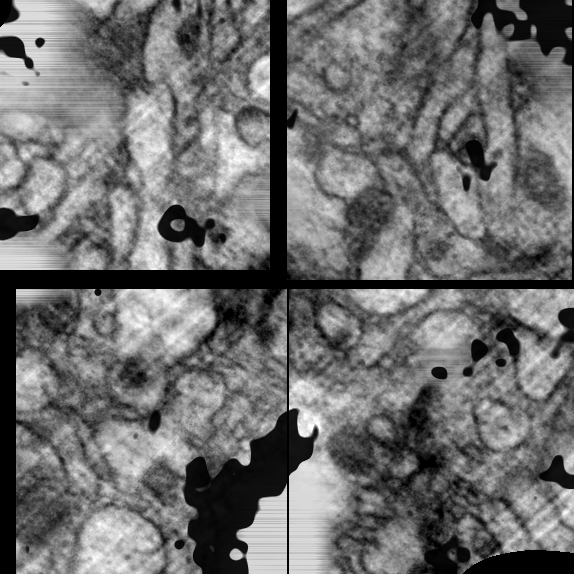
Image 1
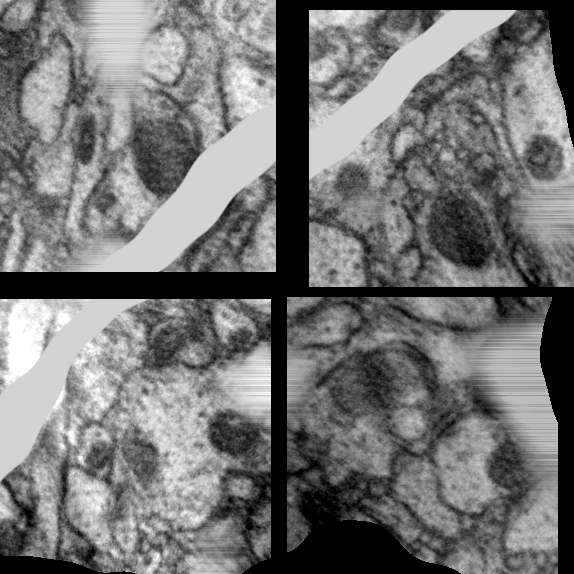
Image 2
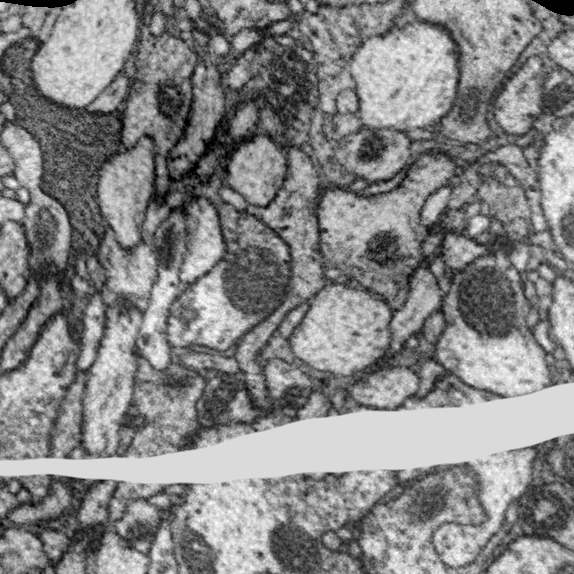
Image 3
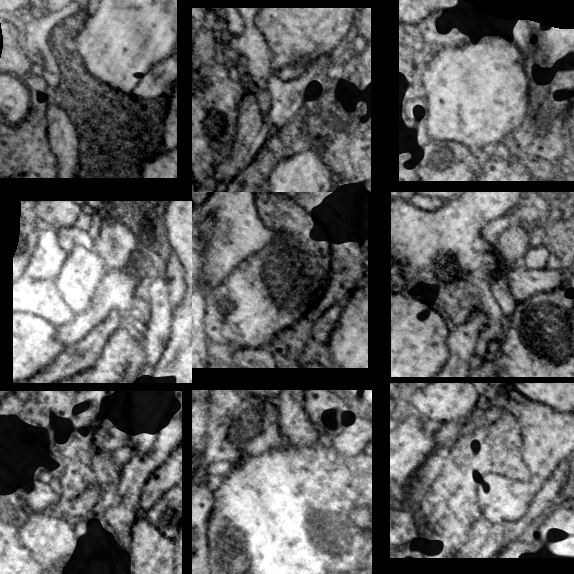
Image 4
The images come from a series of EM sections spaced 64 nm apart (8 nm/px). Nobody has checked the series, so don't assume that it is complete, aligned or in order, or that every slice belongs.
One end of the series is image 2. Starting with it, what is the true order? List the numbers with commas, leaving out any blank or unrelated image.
2, 3, 4, 1

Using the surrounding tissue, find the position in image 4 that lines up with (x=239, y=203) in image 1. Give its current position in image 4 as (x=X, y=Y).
(x=251, y=281)

